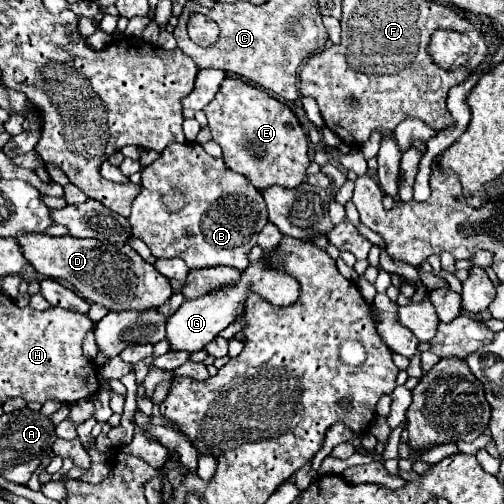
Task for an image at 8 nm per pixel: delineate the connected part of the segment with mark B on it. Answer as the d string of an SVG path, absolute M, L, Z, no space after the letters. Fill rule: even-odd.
M184 142L184 144L170 144L170 146L160 154L160 158L158 158L154 164L150 164L150 166L146 166L146 168L142 170L142 192L140 192L138 198L134 200L134 204L132 204L132 214L130 214L128 220L130 220L130 224L132 224L134 236L140 238L140 240L144 240L146 246L152 250L152 254L154 254L156 258L174 258L174 256L178 256L178 258L182 258L182 260L188 264L188 268L206 268L206 266L224 264L224 266L234 266L234 268L238 268L238 270L244 270L244 268L250 264L246 254L256 246L256 240L258 240L260 230L268 224L268 216L266 216L266 214L268 214L268 212L266 212L266 204L264 204L264 198L262 198L260 190L256 190L256 188L254 188L244 176L240 176L238 172L228 170L222 158L214 158L214 156L206 154L204 148L202 148L198 142Z

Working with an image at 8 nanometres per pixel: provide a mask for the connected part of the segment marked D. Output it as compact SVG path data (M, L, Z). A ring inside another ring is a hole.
M20 232L16 242L38 274L70 282L90 304L96 302L108 310L160 308L172 296L170 282L128 244L104 244L104 240L82 240L74 236L54 238L42 232Z

